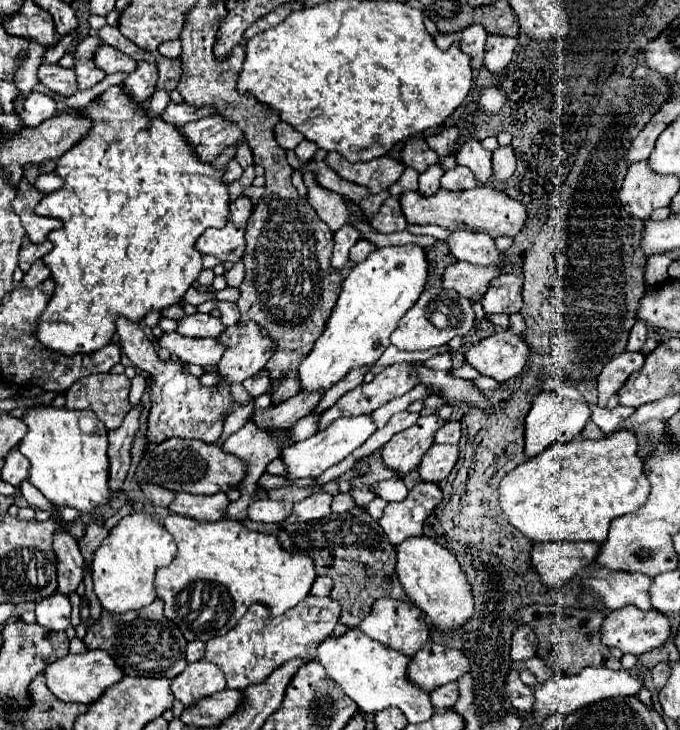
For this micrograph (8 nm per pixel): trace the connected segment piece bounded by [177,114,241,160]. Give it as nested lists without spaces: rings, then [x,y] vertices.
[[[207,116],[189,124],[183,124],[177,128],[193,152],[203,158],[217,158],[219,148],[233,146],[233,142],[241,140],[241,130],[237,124],[231,124],[229,120],[223,120],[223,116]]]

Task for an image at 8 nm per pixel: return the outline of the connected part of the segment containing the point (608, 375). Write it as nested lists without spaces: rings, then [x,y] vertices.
[[[623,352],[623,354],[615,356],[615,360],[605,364],[605,368],[601,370],[601,374],[597,378],[597,392],[599,392],[597,404],[601,408],[605,408],[609,398],[619,392],[619,388],[627,382],[631,372],[639,370],[643,366],[643,362],[645,362],[645,356],[641,352]]]

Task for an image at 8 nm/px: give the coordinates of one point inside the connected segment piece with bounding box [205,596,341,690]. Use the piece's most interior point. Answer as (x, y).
(258, 645)

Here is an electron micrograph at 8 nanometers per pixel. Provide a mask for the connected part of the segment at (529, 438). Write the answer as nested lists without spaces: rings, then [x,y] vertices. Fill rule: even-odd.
[[[539,392],[533,398],[531,410],[525,418],[525,456],[533,458],[553,442],[571,442],[585,428],[589,416],[591,408],[587,402],[561,398],[557,392]]]

